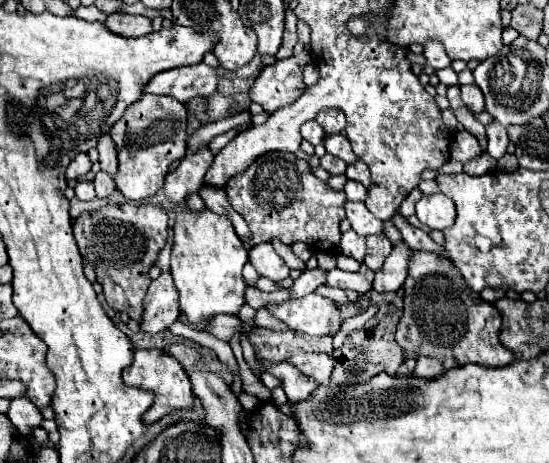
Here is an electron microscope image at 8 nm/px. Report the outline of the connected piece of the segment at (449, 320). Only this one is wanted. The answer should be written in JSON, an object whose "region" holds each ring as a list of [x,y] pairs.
{"region":[[[414,252],[404,288],[404,314],[396,330],[396,342],[408,354],[436,358],[444,370],[460,368],[470,362],[498,368],[516,360],[498,340],[502,326],[498,308],[474,296],[450,260],[434,252]]]}

